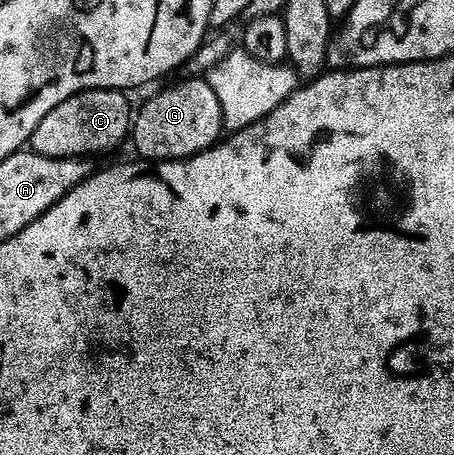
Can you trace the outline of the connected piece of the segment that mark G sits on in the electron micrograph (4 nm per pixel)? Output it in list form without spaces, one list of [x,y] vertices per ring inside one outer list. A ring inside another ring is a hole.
[[[192,75],[185,81],[176,81],[160,89],[144,106],[135,110],[130,126],[130,145],[137,149],[143,160],[173,161],[193,157],[221,140],[224,120],[220,97],[203,76]]]

